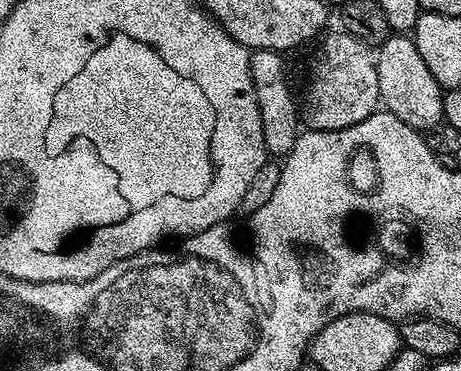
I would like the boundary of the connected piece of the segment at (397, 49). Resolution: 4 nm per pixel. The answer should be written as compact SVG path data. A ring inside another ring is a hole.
M404 33L389 34L388 39L374 56L383 110L389 111L394 117L398 117L398 121L410 125L421 133L427 133L432 128L441 126L444 117L442 113L444 91L438 85L438 81L434 81L426 61L422 61L422 53L418 53L415 38Z

